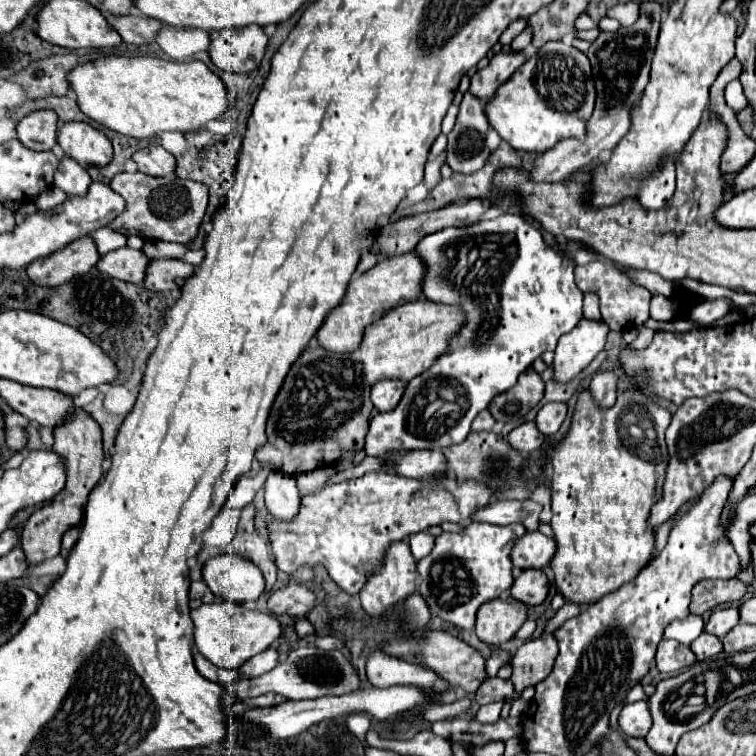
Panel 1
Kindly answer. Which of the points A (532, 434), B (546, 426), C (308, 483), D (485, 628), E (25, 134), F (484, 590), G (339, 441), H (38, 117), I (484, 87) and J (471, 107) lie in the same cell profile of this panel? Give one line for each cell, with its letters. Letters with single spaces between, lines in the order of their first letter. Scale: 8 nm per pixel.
A
B
C
D
E H
F
G
I
J

